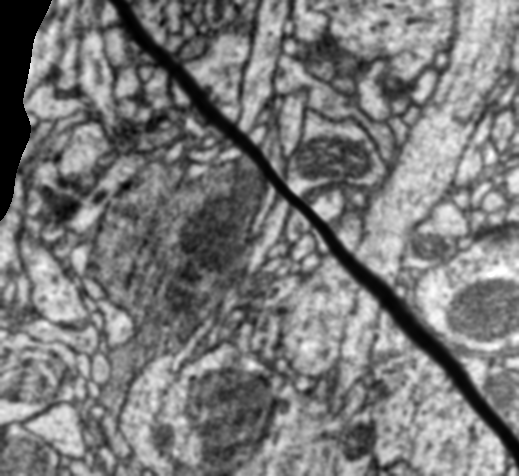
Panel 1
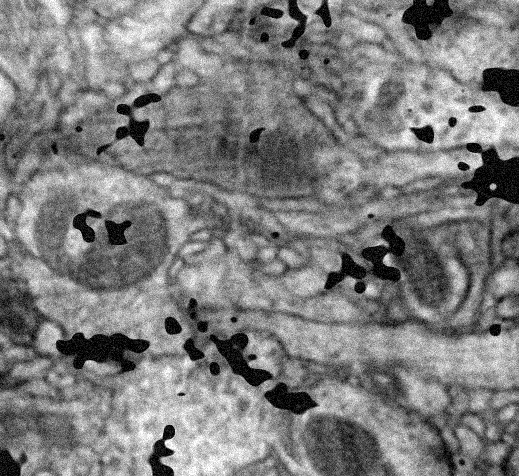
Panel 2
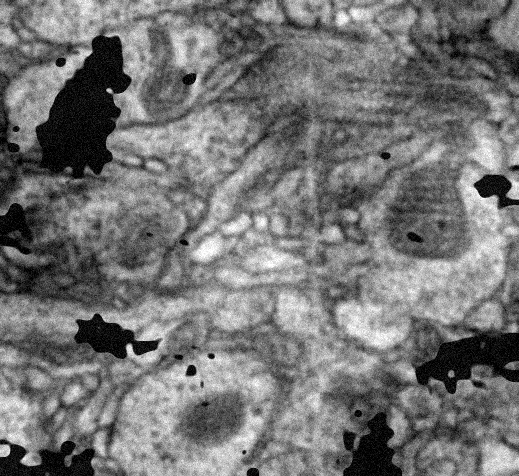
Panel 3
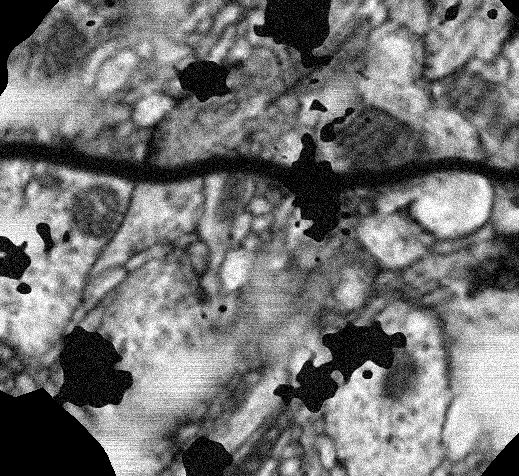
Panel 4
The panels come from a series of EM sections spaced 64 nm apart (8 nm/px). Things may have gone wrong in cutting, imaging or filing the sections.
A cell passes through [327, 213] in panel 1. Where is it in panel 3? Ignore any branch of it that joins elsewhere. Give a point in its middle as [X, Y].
[211, 247]

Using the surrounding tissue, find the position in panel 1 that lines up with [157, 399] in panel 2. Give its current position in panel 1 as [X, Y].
[412, 424]

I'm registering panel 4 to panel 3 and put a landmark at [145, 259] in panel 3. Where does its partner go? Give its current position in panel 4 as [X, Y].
[226, 319]

